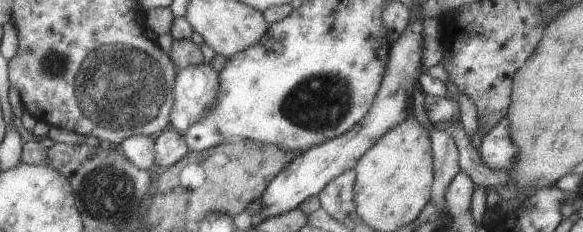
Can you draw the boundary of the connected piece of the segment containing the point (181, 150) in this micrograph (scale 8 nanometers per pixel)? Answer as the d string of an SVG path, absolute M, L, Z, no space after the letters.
M171 127L161 131L153 140L153 164L155 167L170 166L189 152L180 133Z

